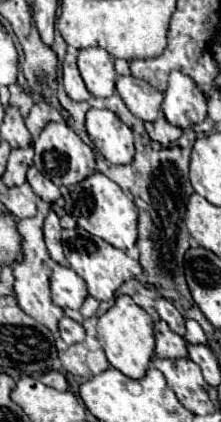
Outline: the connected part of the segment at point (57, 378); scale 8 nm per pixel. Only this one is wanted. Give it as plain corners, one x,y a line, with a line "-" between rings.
52,369
52,371
48,371
48,373
42,373
42,375
40,375
40,381
42,381
44,385
50,385
50,387
58,389
58,391
66,391
66,389
68,389
66,377
64,377
60,371
56,371
56,369

